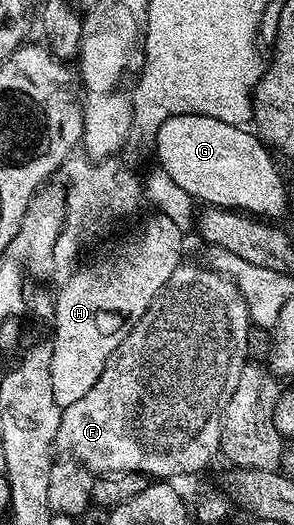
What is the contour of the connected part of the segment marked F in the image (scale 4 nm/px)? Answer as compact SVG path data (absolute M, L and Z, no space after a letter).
M183 261L175 273L169 278L165 286L160 289L159 295L148 307L148 311L137 321L132 331L121 341L121 345L113 350L96 384L81 400L63 408L61 425L55 438L55 447L64 456L80 460L96 476L109 473L125 473L136 471L145 473L155 481L175 481L178 475L195 475L203 471L211 463L214 455L220 454L221 417L229 397L233 397L233 389L237 389L237 381L243 370L247 368L249 356L246 345L246 334L253 326L251 318L247 316L247 306L241 293L235 287L235 282L222 275L220 271L211 270L210 266Z

